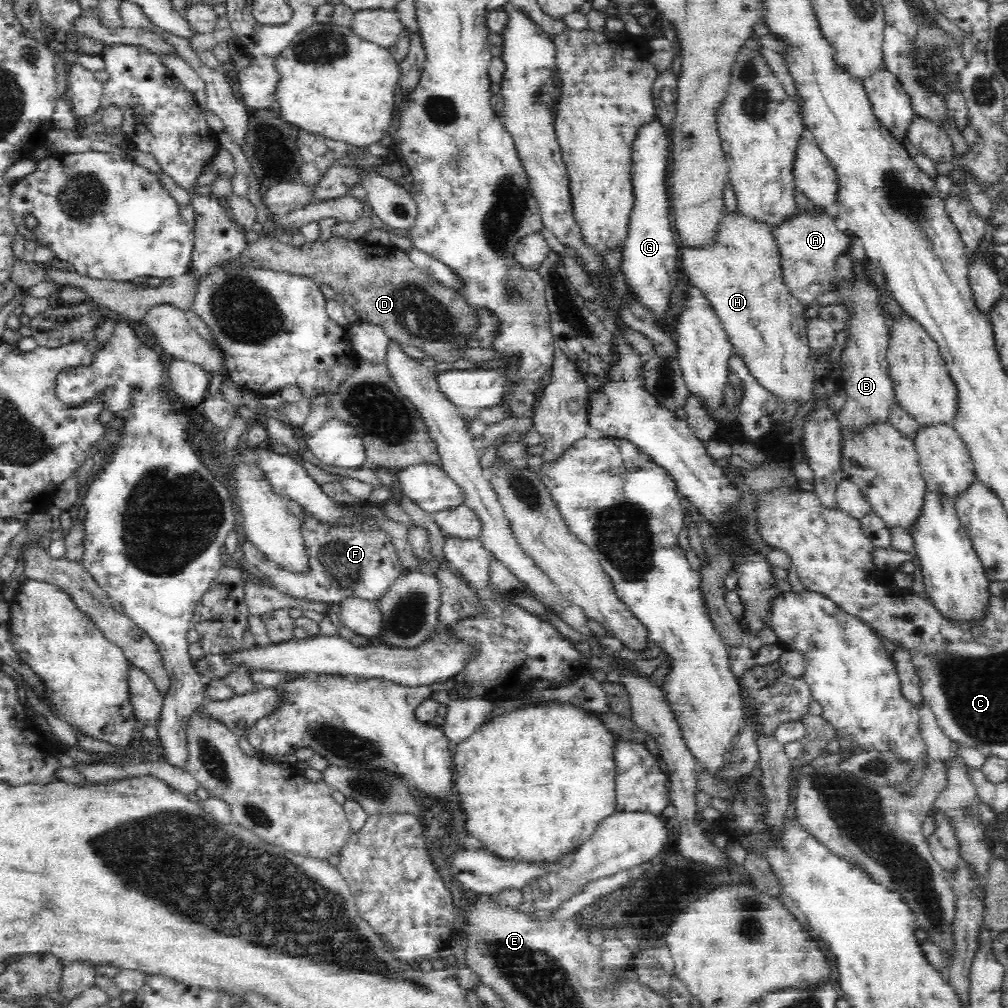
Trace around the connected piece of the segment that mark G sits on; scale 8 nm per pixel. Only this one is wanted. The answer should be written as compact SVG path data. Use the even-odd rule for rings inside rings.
M654 122L642 126L633 142L631 152L631 185L634 194L634 206L629 214L629 223L625 242L622 244L623 257L620 270L634 300L642 303L662 324L668 309L672 288L676 285L678 247L672 232L672 214L668 204L669 191L666 188L666 168L670 154L670 138L662 125Z

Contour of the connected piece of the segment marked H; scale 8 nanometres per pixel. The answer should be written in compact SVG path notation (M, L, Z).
M736 207L734 212L724 208L723 216L717 222L716 234L711 243L705 245L684 245L682 268L688 282L699 288L710 301L733 346L733 352L746 363L750 374L772 395L784 403L808 403L815 397L814 364L809 359L807 321L803 312L805 307L784 284L780 264L780 247L774 238L770 223L752 218Z

